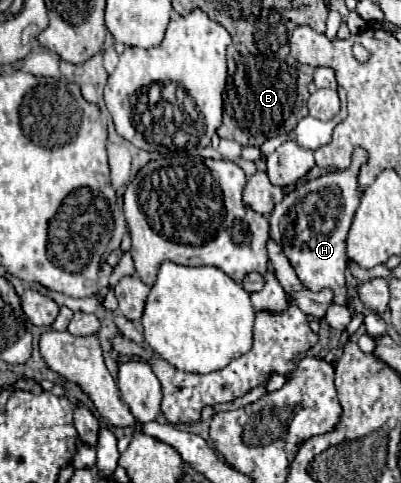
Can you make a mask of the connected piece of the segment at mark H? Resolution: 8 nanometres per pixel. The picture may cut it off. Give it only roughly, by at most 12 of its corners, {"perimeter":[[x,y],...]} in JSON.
{"perimeter":[[359,165],[295,187],[269,217],[301,283],[347,305]]}

